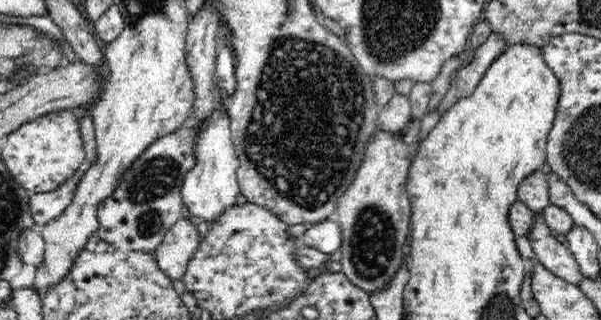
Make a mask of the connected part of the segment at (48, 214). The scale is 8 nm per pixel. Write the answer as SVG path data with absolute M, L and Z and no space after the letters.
M85 163L82 168L77 169L70 179L67 179L67 182L64 182L58 189L48 193L31 194L30 210L38 227L56 220L71 205L71 200L75 196L75 191L78 191L77 187L83 179L87 165Z

